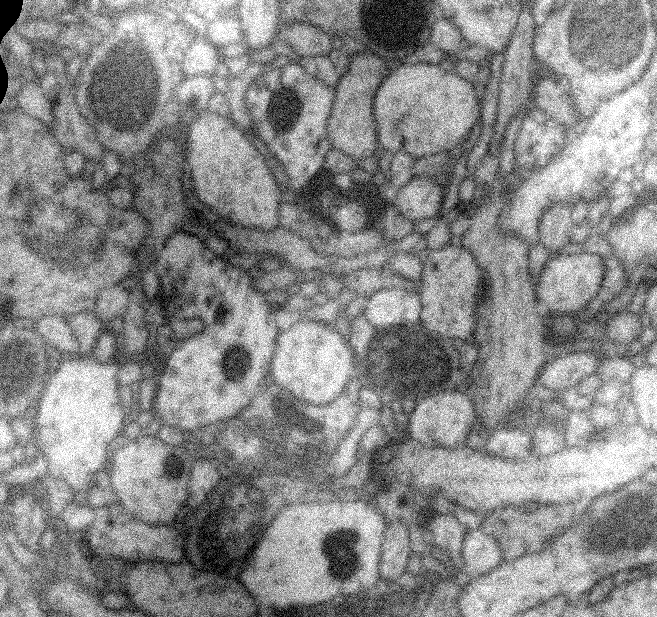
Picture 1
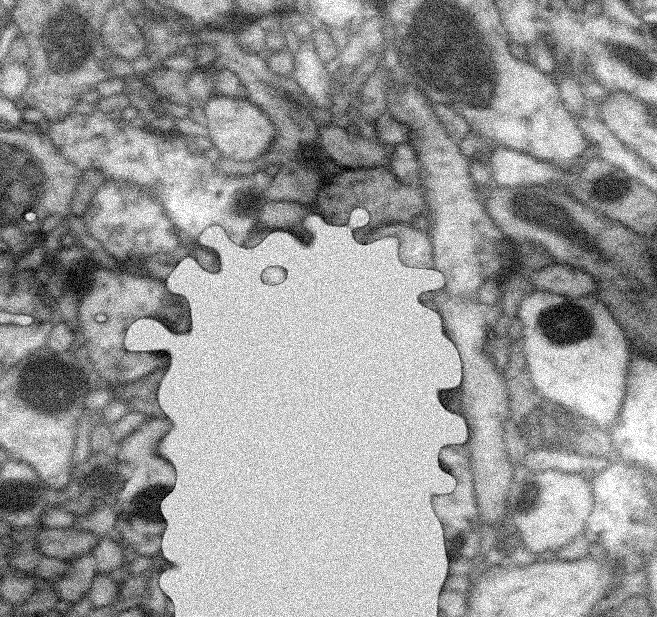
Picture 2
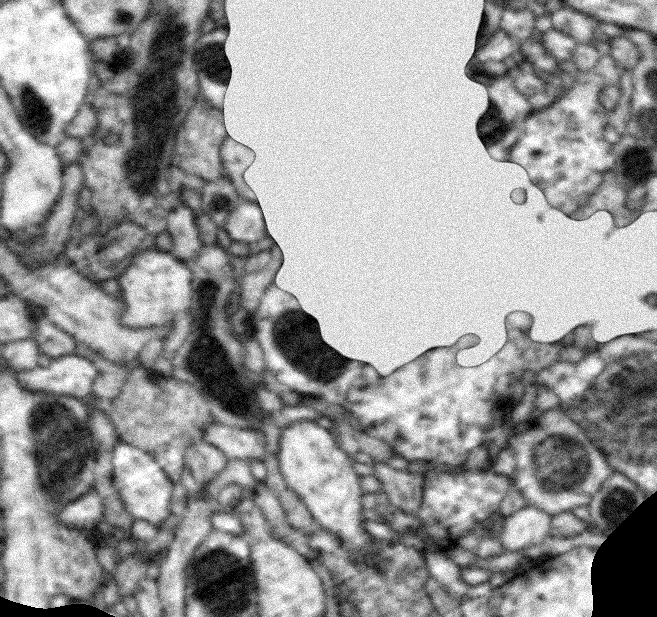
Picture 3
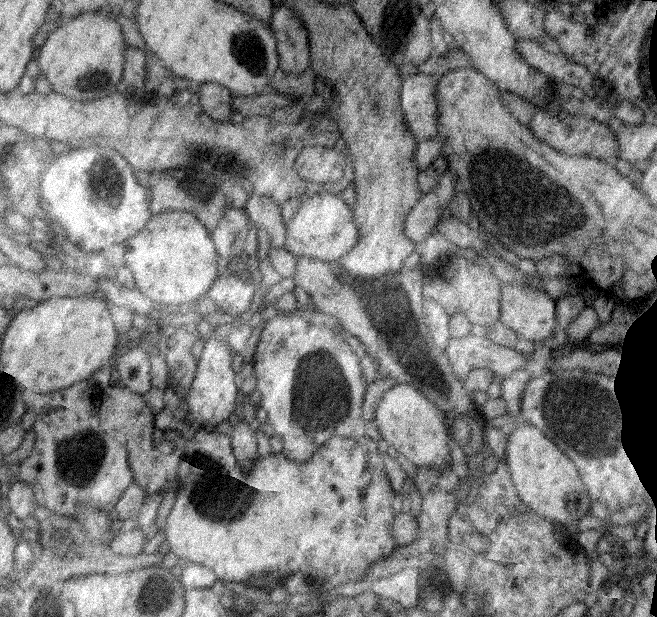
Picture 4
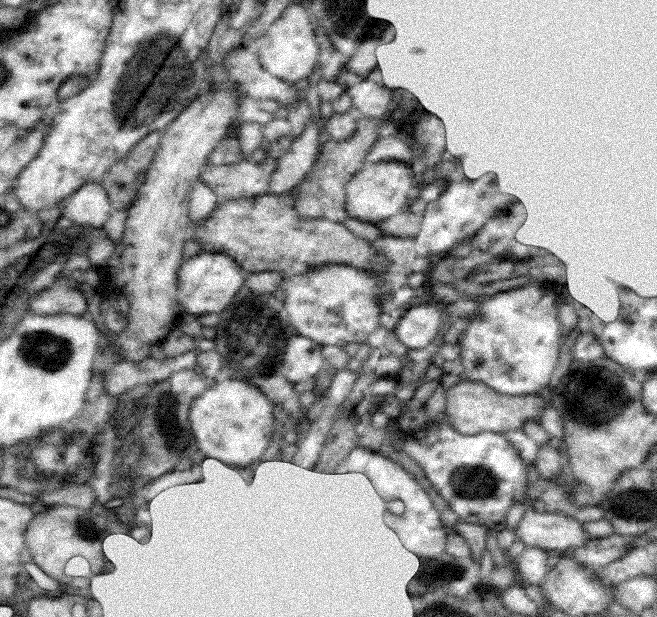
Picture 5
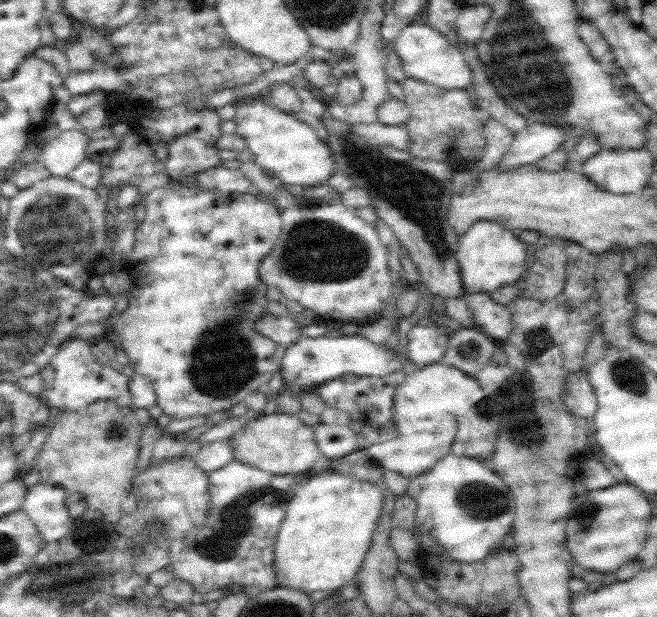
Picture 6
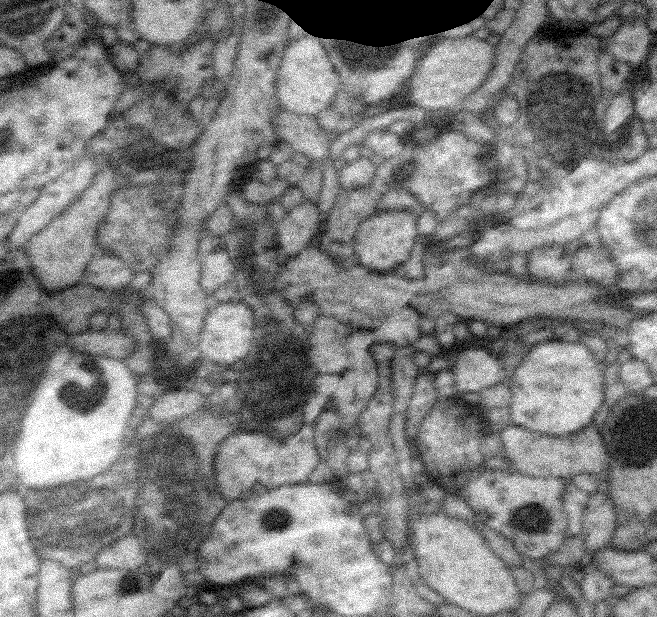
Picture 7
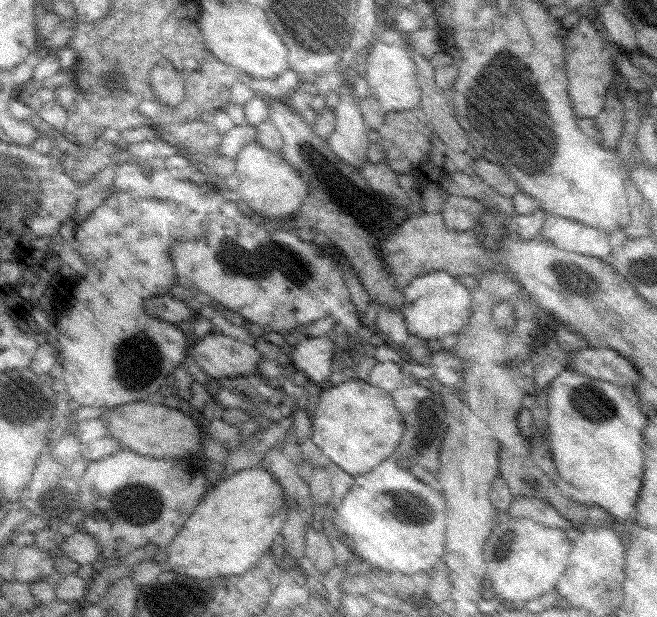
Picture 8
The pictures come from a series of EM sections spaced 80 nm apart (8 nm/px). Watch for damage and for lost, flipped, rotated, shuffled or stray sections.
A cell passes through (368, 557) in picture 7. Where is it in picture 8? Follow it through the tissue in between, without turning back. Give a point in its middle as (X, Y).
(395, 523)

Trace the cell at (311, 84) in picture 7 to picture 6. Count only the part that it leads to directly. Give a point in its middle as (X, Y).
(424, 55)

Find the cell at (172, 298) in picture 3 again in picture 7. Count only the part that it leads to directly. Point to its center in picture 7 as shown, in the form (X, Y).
(228, 334)

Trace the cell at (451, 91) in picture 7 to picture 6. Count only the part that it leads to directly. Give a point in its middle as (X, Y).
(253, 17)

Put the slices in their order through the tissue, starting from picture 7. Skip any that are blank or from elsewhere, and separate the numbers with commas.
7, 1, 5, 2, 8, 4, 6, 3

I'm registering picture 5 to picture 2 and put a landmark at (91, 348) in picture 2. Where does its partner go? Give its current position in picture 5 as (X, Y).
(552, 359)

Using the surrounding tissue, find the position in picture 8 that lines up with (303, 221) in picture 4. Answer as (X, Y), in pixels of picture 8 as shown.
(442, 322)

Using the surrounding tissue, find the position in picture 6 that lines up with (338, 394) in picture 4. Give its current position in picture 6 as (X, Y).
(322, 234)

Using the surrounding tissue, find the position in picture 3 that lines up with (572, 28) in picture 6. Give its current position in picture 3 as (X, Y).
(4, 465)

